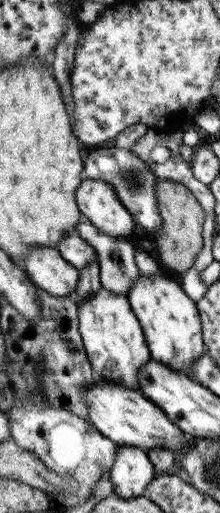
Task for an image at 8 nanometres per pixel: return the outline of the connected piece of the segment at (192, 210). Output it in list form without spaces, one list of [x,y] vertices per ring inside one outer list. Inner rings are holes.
[[[158,179],[156,183],[156,199],[162,221],[159,246],[161,252],[155,258],[161,267],[167,267],[173,274],[186,273],[194,266],[196,257],[201,255],[202,249],[202,225],[204,225],[204,211],[197,196],[187,188],[185,184],[179,184],[173,180]]]

